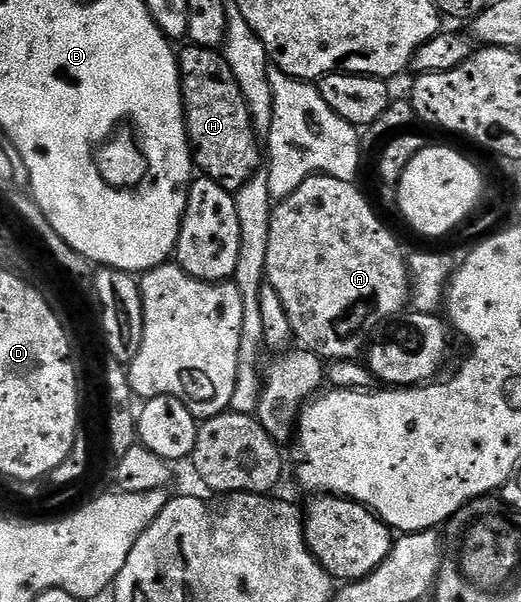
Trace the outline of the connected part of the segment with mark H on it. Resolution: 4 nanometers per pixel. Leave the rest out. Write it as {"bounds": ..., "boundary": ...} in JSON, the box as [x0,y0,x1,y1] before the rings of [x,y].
{"bounds":[177,44,264,192],"boundary":[[[186,44],[183,50],[179,49],[177,56],[182,76],[182,115],[186,118],[186,138],[190,142],[190,157],[194,160],[197,173],[211,178],[220,184],[220,188],[231,192],[244,188],[244,184],[248,184],[248,180],[259,173],[264,158],[260,153],[260,135],[254,130],[244,92],[240,92],[240,84],[236,84],[236,76],[232,76],[228,60],[218,50],[193,44]]]}

